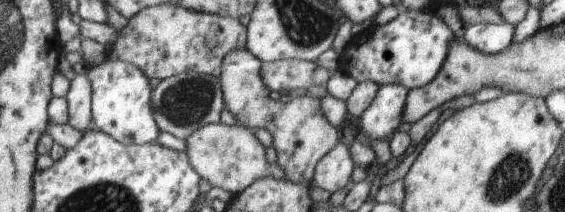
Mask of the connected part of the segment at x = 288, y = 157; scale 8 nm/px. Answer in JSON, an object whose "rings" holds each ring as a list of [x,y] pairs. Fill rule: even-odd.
{"rings":[[[248,49],[232,50],[222,60],[219,76],[223,101],[238,125],[253,131],[271,133],[272,145],[277,153],[277,164],[285,172],[286,179],[295,183],[309,184],[313,180],[318,161],[332,150],[343,138],[340,129],[333,127],[320,108],[320,99],[314,96],[295,96],[289,103],[270,97],[270,90],[261,77],[261,66]]]}

